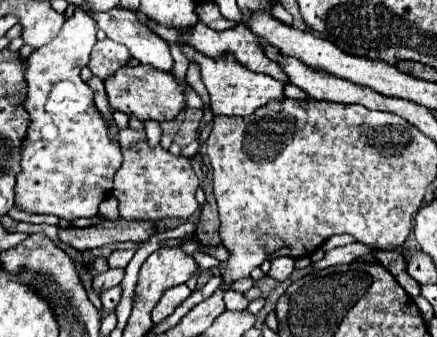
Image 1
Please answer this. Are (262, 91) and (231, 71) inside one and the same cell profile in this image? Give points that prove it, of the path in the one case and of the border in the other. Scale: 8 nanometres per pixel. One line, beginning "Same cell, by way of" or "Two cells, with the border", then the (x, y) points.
Same cell, by way of (247, 83)

